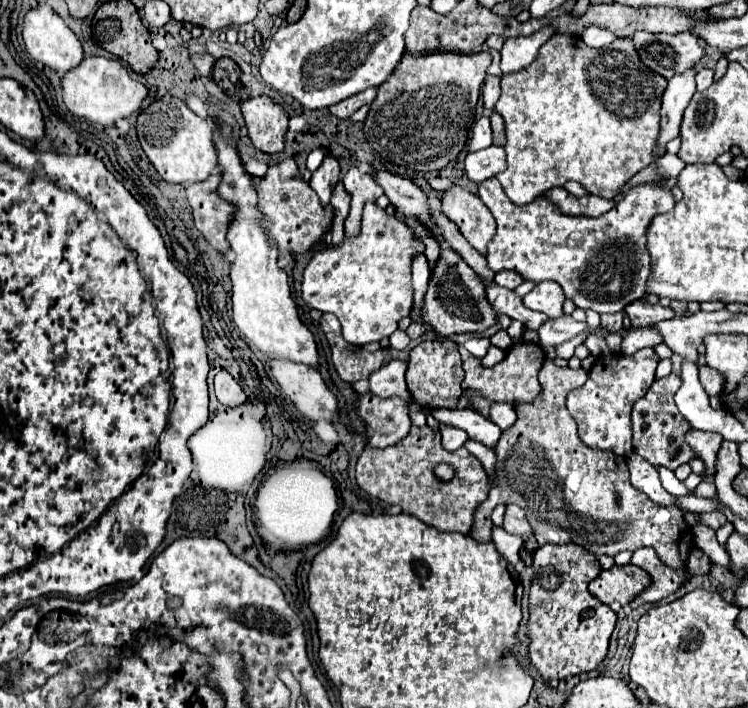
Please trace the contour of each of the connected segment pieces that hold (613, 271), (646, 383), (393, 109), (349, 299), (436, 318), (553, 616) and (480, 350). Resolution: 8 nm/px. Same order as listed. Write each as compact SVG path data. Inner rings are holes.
M496 177L478 185L478 197L498 223L486 257L492 271L512 269L536 283L552 279L560 283L564 295L574 299L578 307L594 309L600 315L622 311L628 303L644 297L644 285L650 275L644 233L654 215L674 207L672 193L658 187L658 181L632 187L614 209L600 217L568 217L546 199L518 207L506 199Z
M646 347L636 351L634 355L620 355L620 357L598 357L594 367L590 369L588 381L568 393L566 407L574 421L578 423L580 439L592 449L608 449L616 455L630 455L632 453L632 423L630 411L634 403L646 395L654 381L654 371L658 365L658 357L654 349Z
M488 51L472 55L430 53L426 57L404 53L394 75L382 83L378 97L370 105L364 121L368 143L394 165L420 173L442 171L466 147L490 63L492 57Z
M366 203L362 215L362 233L356 239L344 237L342 245L326 245L304 269L302 299L322 311L334 313L342 323L342 335L352 345L366 345L390 337L398 321L410 315L412 285L410 259L424 245L394 215Z
M444 247L432 271L424 305L420 309L422 321L432 327L434 333L448 337L454 333L480 333L496 323L496 313L486 299L486 289L474 269L452 247Z
M576 543L566 545L542 545L532 555L532 569L534 579L530 587L530 619L528 619L528 661L530 665L546 679L546 681L564 681L568 677L576 677L588 671L594 671L608 655L608 643L612 637L612 631L616 627L618 615L604 605L600 599L590 595L588 583L598 577L602 571L598 559L594 553L586 551L584 547L578 547Z
M472 337L464 343L464 347L466 347L466 351L470 351L476 357L484 357L490 347L490 339L488 337Z

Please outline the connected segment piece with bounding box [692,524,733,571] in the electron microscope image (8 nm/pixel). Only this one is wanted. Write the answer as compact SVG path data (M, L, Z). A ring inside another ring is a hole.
M697 525L692 529L693 543L706 553L712 562L727 567L732 570L730 557L724 546L720 545L716 539L716 534L713 529L705 525Z

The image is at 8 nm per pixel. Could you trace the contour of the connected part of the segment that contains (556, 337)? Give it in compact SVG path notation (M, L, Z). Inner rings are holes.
M562 315L558 319L544 323L538 329L538 335L540 335L542 347L556 347L556 345L560 345L560 343L584 333L584 331L586 331L586 323L578 323L570 315Z

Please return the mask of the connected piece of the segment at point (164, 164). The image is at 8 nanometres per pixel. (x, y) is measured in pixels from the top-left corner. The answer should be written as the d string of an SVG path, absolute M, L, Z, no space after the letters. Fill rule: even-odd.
M164 95L138 115L138 141L156 171L168 183L194 183L214 173L218 153L214 147L214 129L190 107L172 95Z

